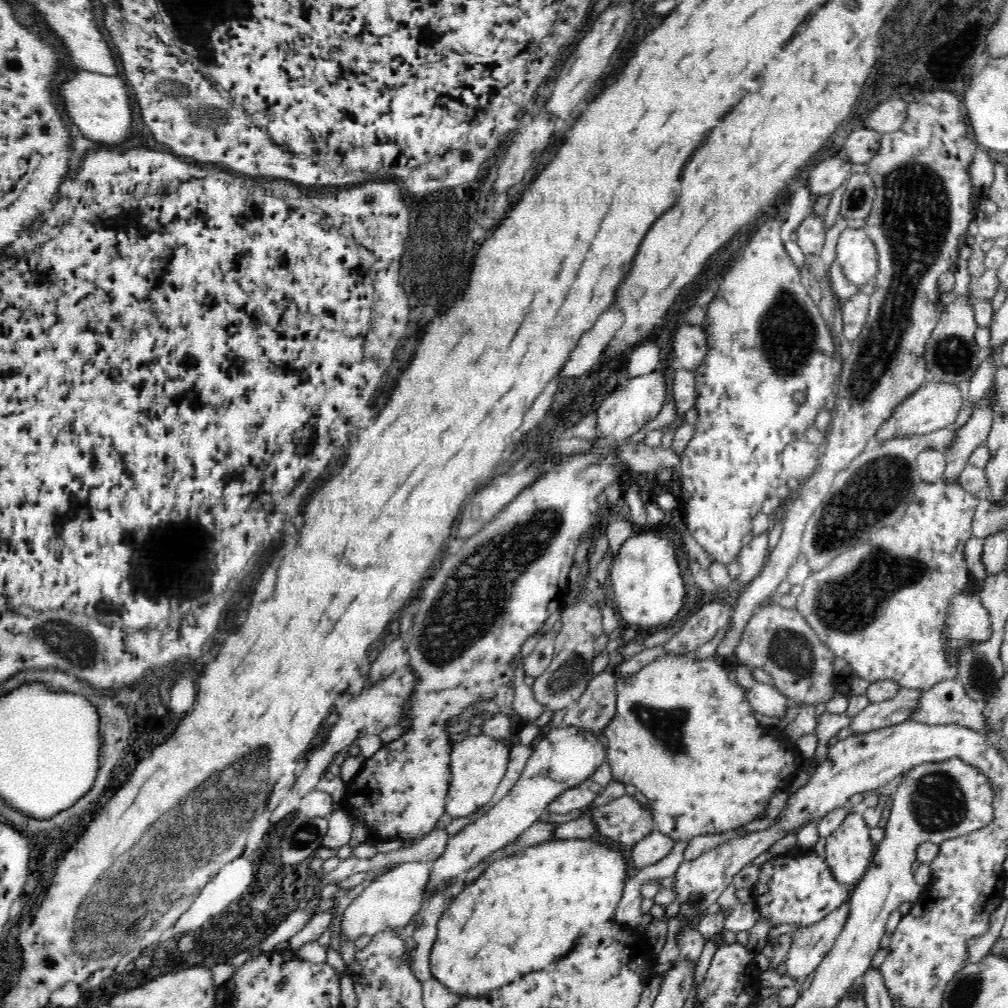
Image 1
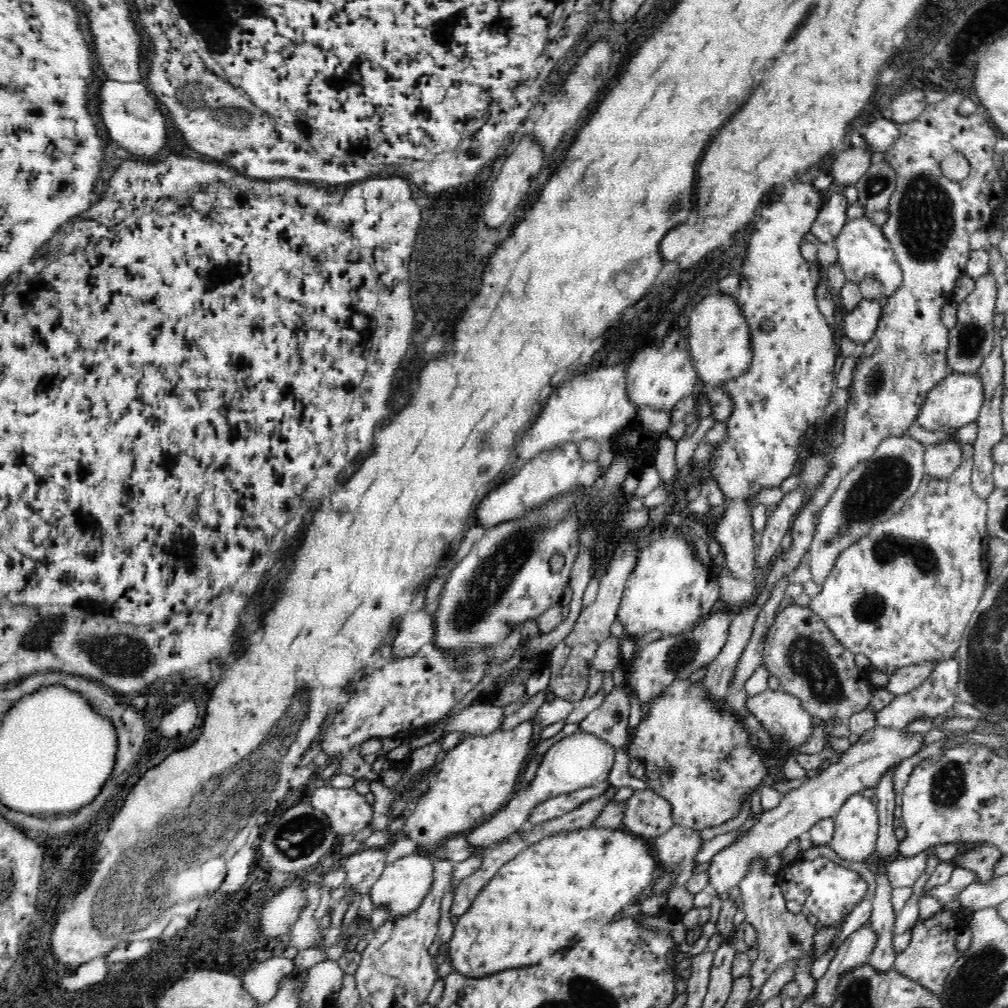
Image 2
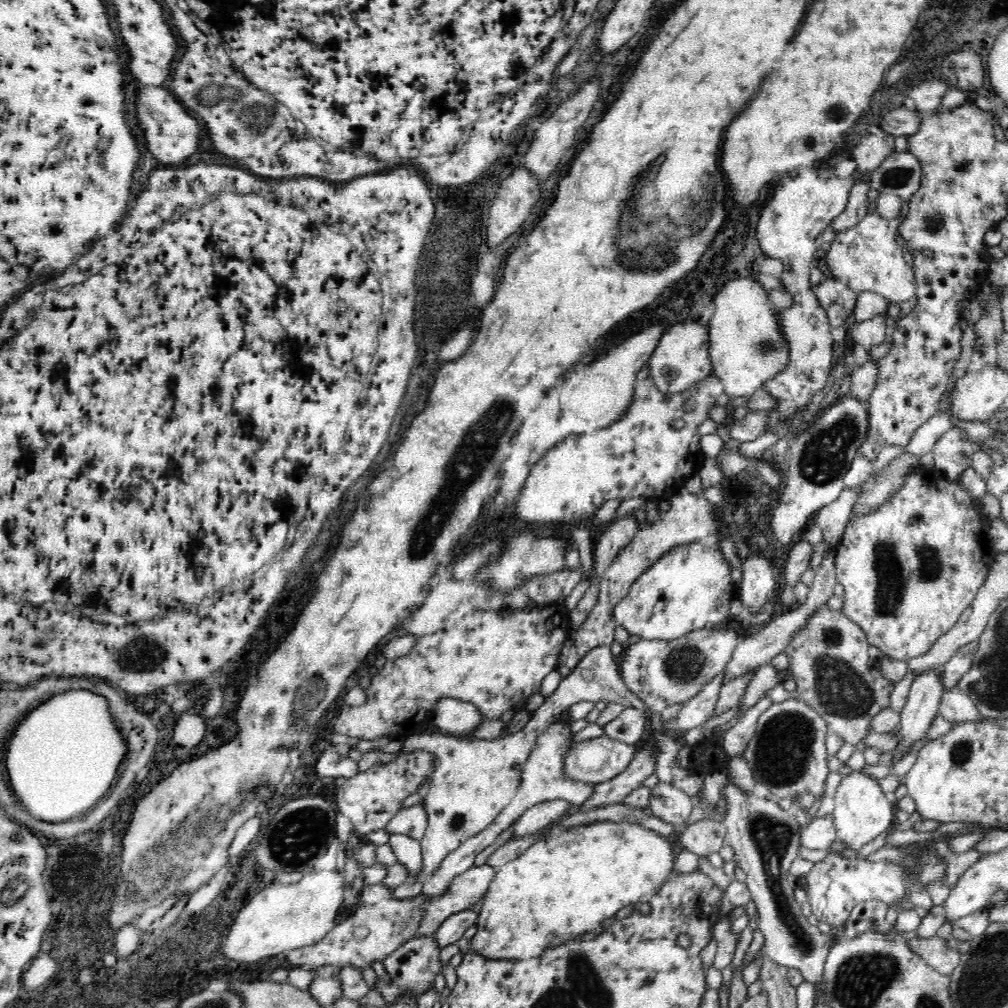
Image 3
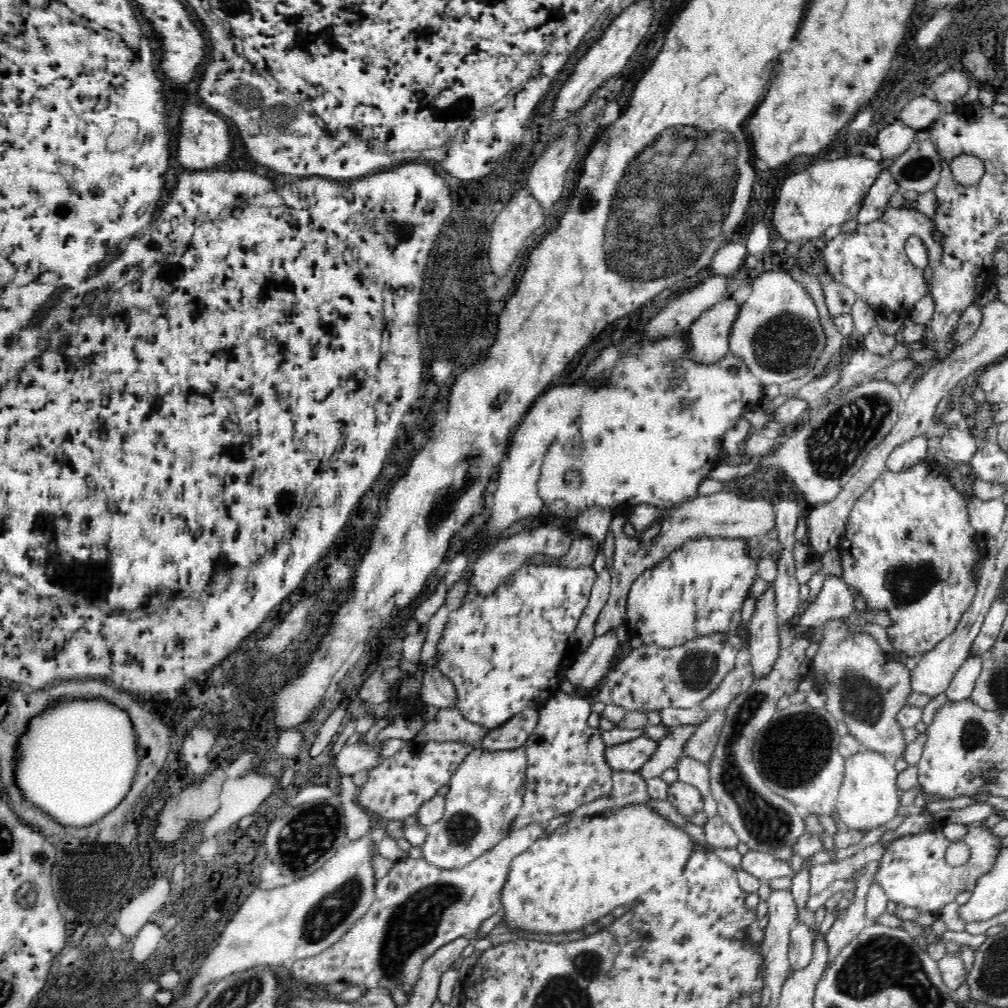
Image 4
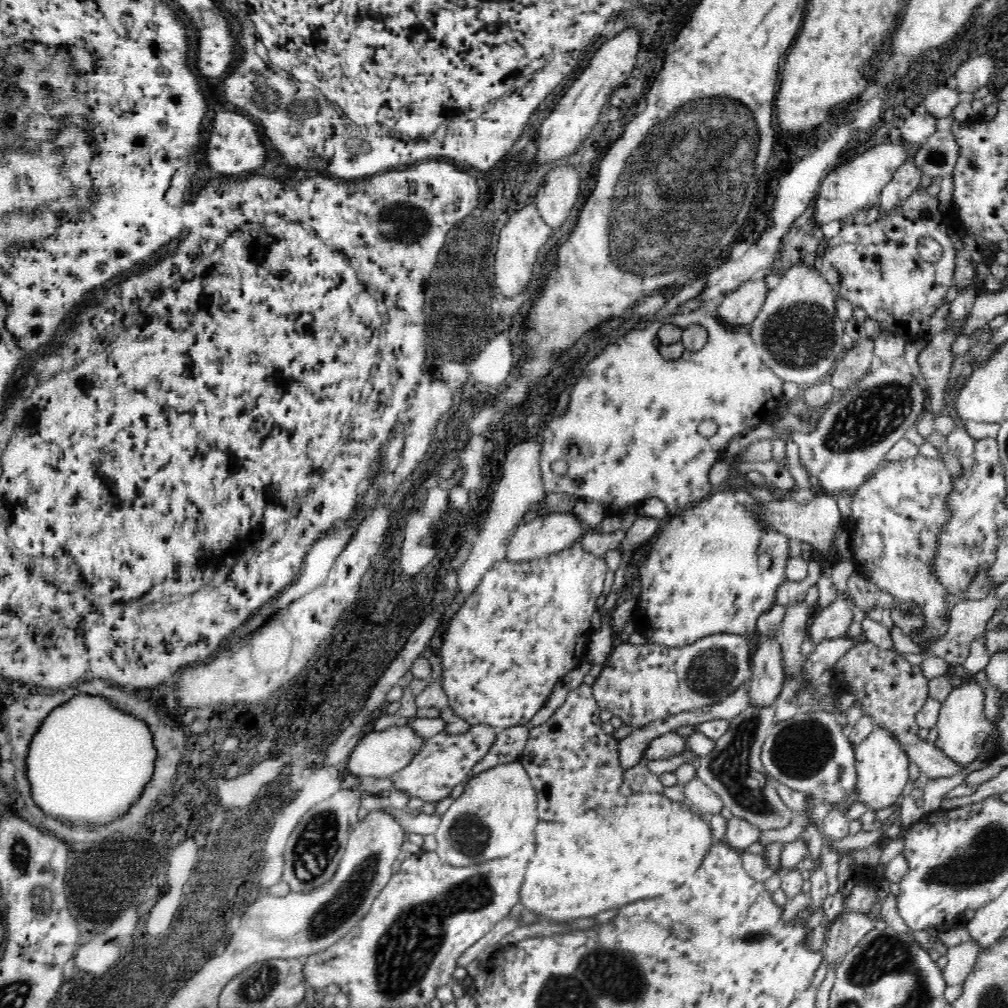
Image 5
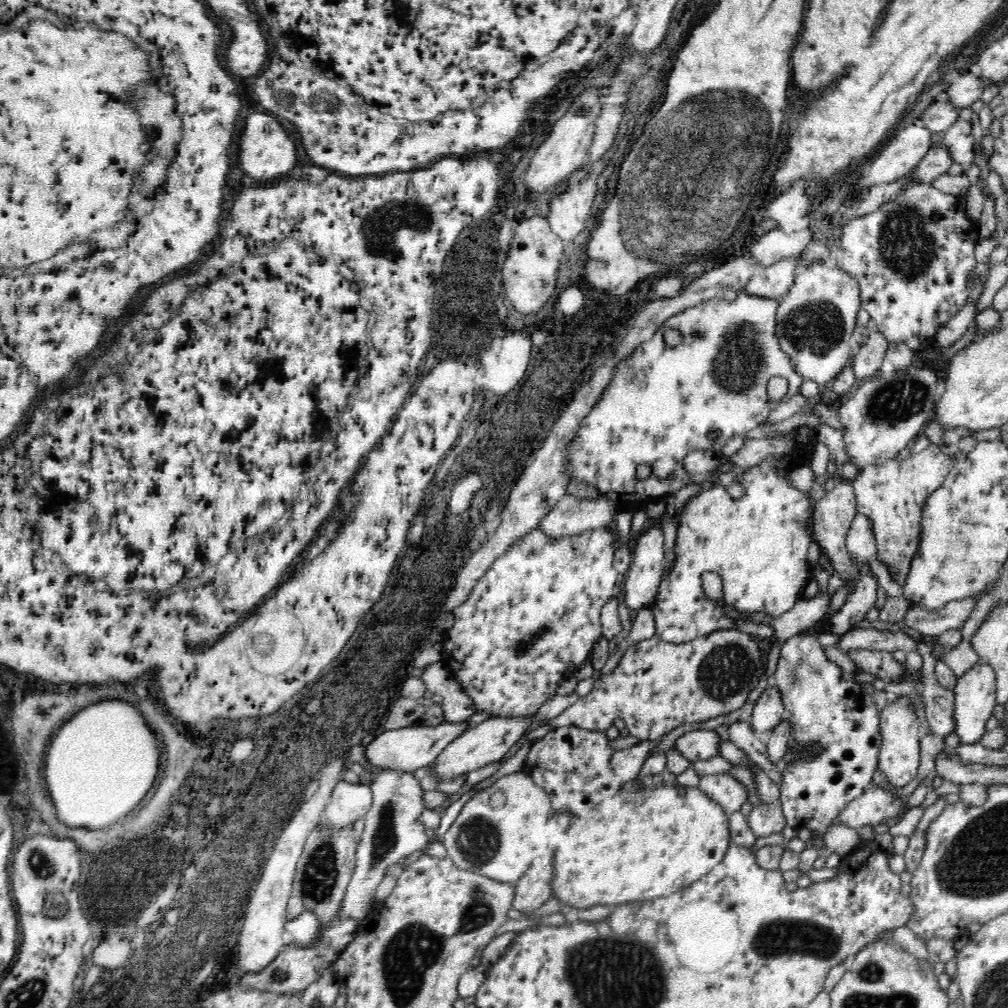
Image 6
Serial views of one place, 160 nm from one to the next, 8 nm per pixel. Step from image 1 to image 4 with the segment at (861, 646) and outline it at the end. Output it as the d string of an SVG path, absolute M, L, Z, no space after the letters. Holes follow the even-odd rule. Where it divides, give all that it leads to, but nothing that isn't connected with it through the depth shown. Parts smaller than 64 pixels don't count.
M926 460L916 463L909 469L904 469L900 472L892 472L887 468L884 469L878 478L861 494L854 502L852 510L848 516L846 526L844 526L843 537L844 542L841 547L841 560L842 560L842 582L846 585L854 586L861 591L861 594L865 598L867 610L886 610L893 620L893 625L886 630L890 642L895 650L895 655L904 653L912 658L914 656L922 656L924 653L930 652L936 644L938 644L943 638L951 635L962 615L971 602L974 600L978 581L973 579L972 572L974 572L974 566L979 558L984 558L982 536L972 528L971 522L969 521L969 512L967 509L967 497L962 493L954 489L954 485L950 483L947 472L944 468L940 468L935 464L931 464Z

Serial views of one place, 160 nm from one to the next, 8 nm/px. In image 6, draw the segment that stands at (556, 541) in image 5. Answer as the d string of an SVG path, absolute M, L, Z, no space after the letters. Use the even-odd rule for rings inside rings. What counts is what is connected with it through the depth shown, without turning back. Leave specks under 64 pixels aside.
M564 495L540 520L539 530L556 540L584 531L606 527L614 520L618 504L604 495L592 500Z

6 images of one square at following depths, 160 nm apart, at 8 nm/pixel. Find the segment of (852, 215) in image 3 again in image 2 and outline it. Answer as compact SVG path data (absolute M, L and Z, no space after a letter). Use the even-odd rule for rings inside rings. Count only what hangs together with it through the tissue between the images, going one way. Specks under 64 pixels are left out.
M832 188L828 192L828 200L813 220L810 232L820 242L832 243L847 223L846 210L848 210L848 199L839 189Z

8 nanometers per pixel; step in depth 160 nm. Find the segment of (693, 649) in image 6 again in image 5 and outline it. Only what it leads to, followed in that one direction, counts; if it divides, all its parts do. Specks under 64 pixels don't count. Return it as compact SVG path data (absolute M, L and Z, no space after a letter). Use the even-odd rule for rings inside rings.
M718 633L700 638L688 646L668 647L656 643L631 644L619 641L607 658L604 668L591 684L593 697L600 710L608 710L614 716L620 716L623 724L632 729L640 729L658 719L672 714L692 711L704 706L712 706L732 694L739 685L752 676L750 658L754 650L749 638L739 634Z

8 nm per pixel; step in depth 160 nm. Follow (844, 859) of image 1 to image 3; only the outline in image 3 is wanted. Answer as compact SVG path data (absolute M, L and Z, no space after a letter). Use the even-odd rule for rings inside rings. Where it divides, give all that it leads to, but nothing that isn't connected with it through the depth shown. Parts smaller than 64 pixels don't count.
M854 771L839 782L835 796L835 808L832 815L836 838L845 842L849 848L859 849L864 844L880 841L881 834L886 834L892 826L896 805L888 802L880 783L866 774Z

